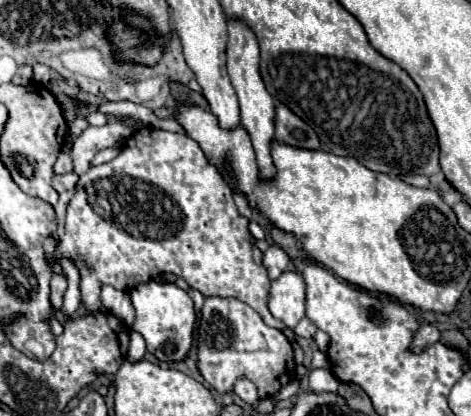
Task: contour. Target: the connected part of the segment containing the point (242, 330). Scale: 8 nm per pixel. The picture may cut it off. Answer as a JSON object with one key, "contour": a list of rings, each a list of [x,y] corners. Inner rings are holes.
{"contour":[[[207,297],[197,327],[197,369],[217,391],[229,393],[237,379],[247,377],[255,383],[259,397],[273,397],[283,385],[297,379],[293,347],[279,331],[263,323],[261,315],[239,299]]]}

